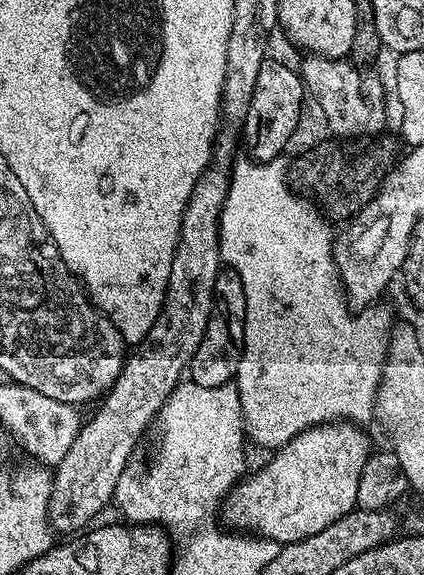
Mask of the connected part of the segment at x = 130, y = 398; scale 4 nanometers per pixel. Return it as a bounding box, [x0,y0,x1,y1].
[50,128,240,535]

